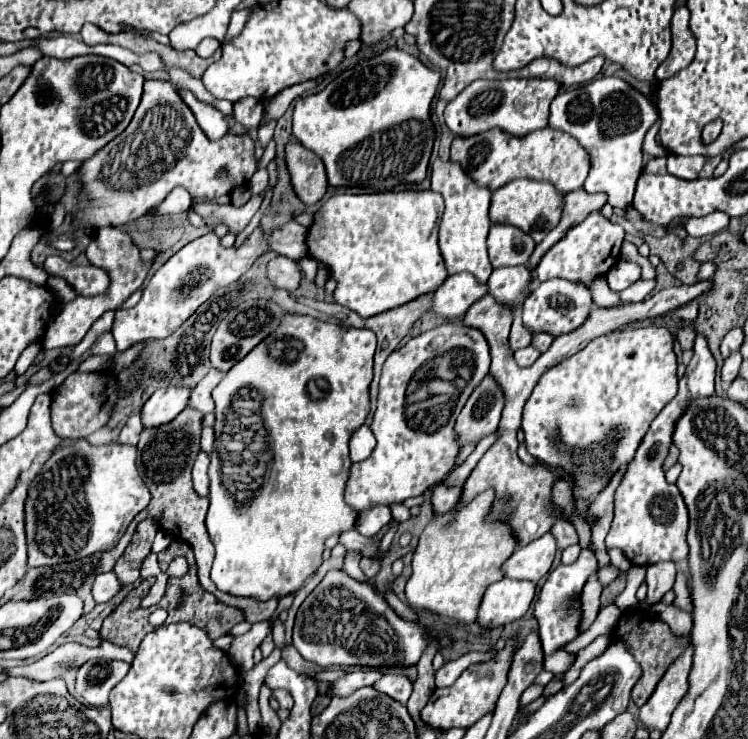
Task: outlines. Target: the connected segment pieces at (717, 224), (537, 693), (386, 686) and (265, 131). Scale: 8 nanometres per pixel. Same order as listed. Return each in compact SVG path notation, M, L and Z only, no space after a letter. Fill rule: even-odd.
M714 213L712 217L704 217L700 221L696 221L696 219L686 221L684 229L688 235L694 235L694 237L716 235L728 227L728 221L730 221L730 217L726 213Z
M532 684L530 687L528 687L528 689L524 691L524 693L520 698L520 709L522 709L522 707L525 707L532 701L535 701L539 697L541 697L543 689L544 688L542 688L541 686L535 684Z
M386 673L382 675L374 685L372 685L376 691L396 699L398 703L406 705L410 693L412 693L412 683L404 677L404 675L396 675L396 673Z
M268 121L268 123L264 123L264 125L260 125L260 129L258 129L258 141L266 147L266 143L270 141L270 137L274 135L274 127L276 127L276 121Z

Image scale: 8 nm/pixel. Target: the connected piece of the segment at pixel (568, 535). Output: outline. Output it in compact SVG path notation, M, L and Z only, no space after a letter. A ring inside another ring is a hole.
M558 521L558 523L552 527L550 533L556 537L560 551L566 549L566 547L570 547L570 545L576 545L576 543L578 543L578 533L576 533L574 525L568 523L568 521Z

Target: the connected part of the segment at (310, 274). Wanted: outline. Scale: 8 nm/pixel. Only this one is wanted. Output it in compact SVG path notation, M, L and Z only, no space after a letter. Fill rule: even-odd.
M304 255L304 259L300 259L298 261L298 265L300 265L300 269L302 269L302 273L304 273L304 277L306 279L310 279L310 281L314 281L314 275L316 275L316 261L314 259L310 259L308 255Z

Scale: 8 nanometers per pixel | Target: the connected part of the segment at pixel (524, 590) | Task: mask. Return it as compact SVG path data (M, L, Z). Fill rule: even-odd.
M504 577L486 589L478 611L478 623L482 627L504 625L520 619L536 595L536 585L532 581L516 581Z

